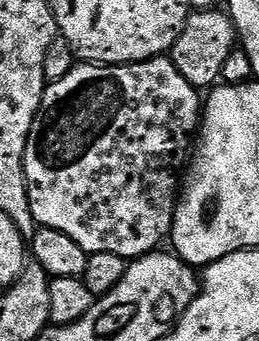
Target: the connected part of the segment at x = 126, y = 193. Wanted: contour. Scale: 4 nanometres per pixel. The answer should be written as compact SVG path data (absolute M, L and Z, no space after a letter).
M167 57L126 65L76 65L56 83L47 83L43 112L31 127L23 158L36 224L73 237L88 256L117 253L130 261L160 250L171 233L181 176L201 126L199 95Z

